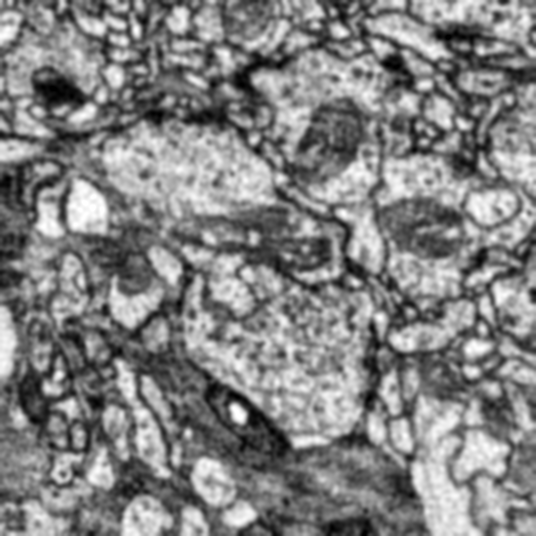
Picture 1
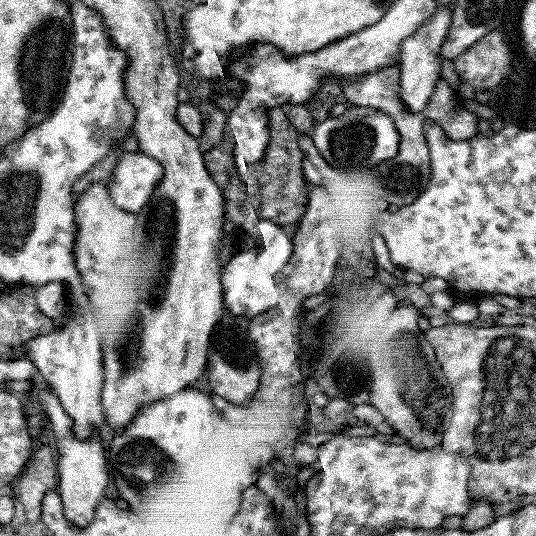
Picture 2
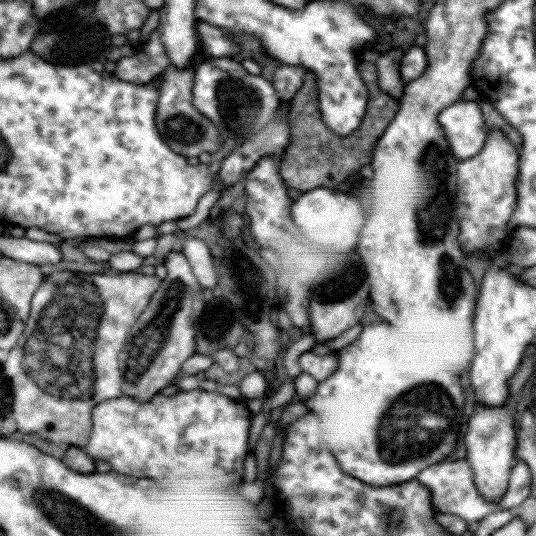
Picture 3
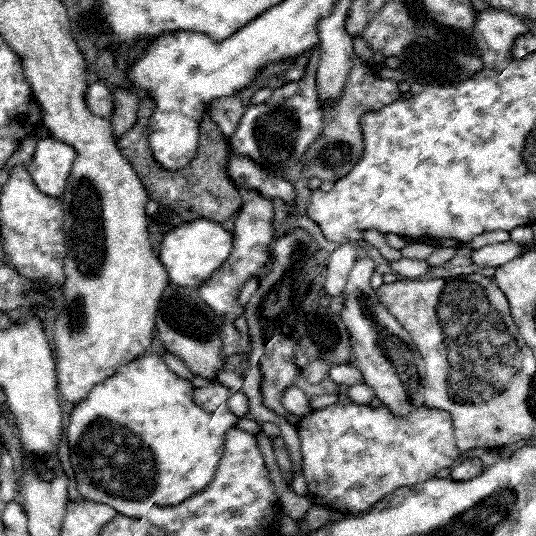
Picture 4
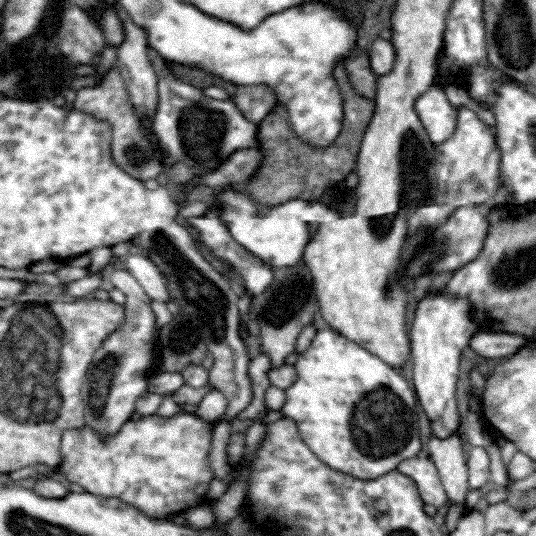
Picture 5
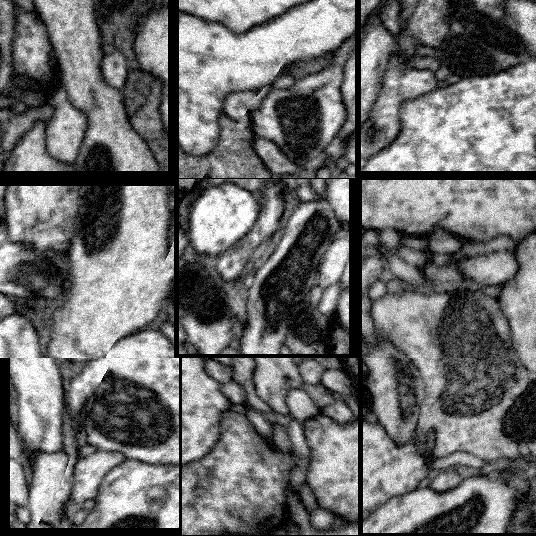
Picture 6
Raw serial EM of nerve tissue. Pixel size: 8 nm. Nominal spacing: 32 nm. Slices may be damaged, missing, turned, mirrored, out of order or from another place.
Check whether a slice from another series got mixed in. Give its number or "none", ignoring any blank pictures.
1

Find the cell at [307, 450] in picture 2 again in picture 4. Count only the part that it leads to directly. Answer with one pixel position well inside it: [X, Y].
[296, 402]

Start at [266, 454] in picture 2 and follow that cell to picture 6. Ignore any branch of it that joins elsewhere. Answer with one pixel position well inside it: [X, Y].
[234, 391]

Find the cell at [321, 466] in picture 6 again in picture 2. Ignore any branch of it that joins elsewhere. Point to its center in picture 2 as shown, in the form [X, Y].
[353, 486]

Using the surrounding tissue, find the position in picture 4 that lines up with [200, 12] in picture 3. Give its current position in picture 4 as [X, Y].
[311, 37]

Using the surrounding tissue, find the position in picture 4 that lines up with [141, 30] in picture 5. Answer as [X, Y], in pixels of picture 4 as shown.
[325, 24]

